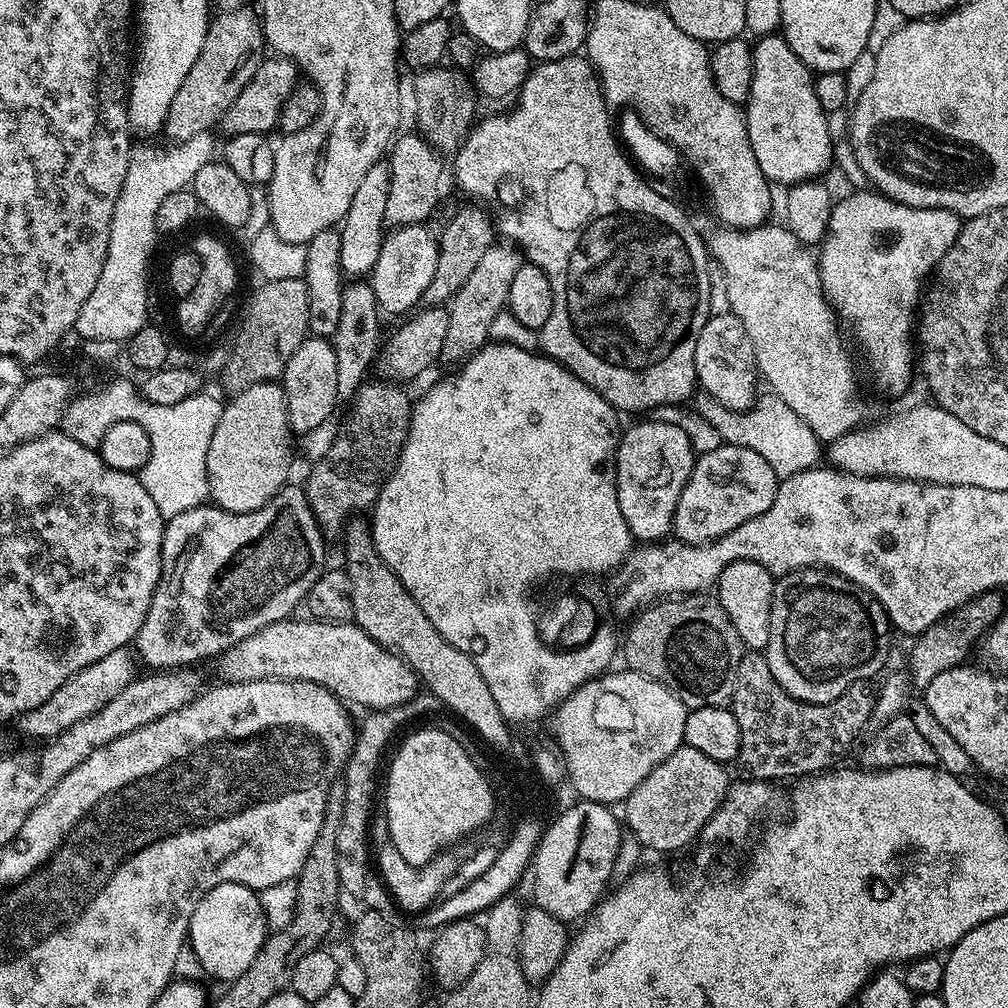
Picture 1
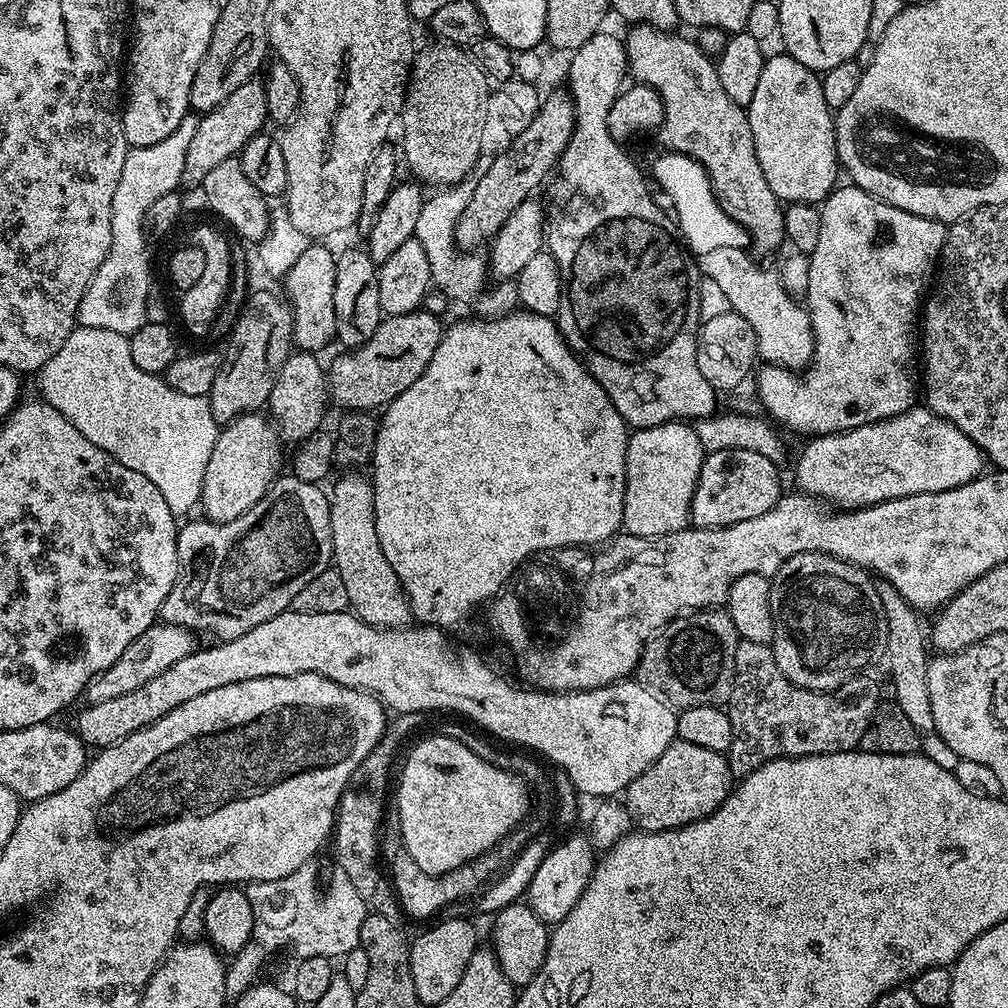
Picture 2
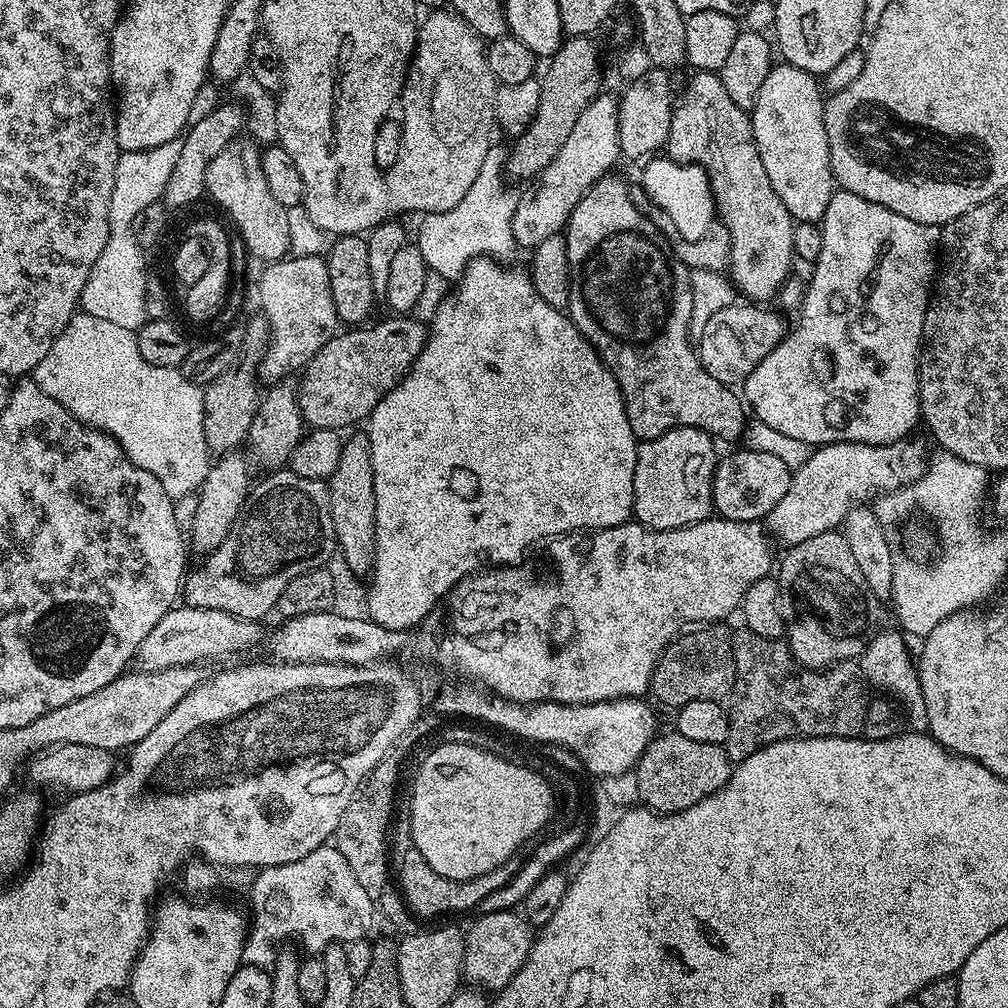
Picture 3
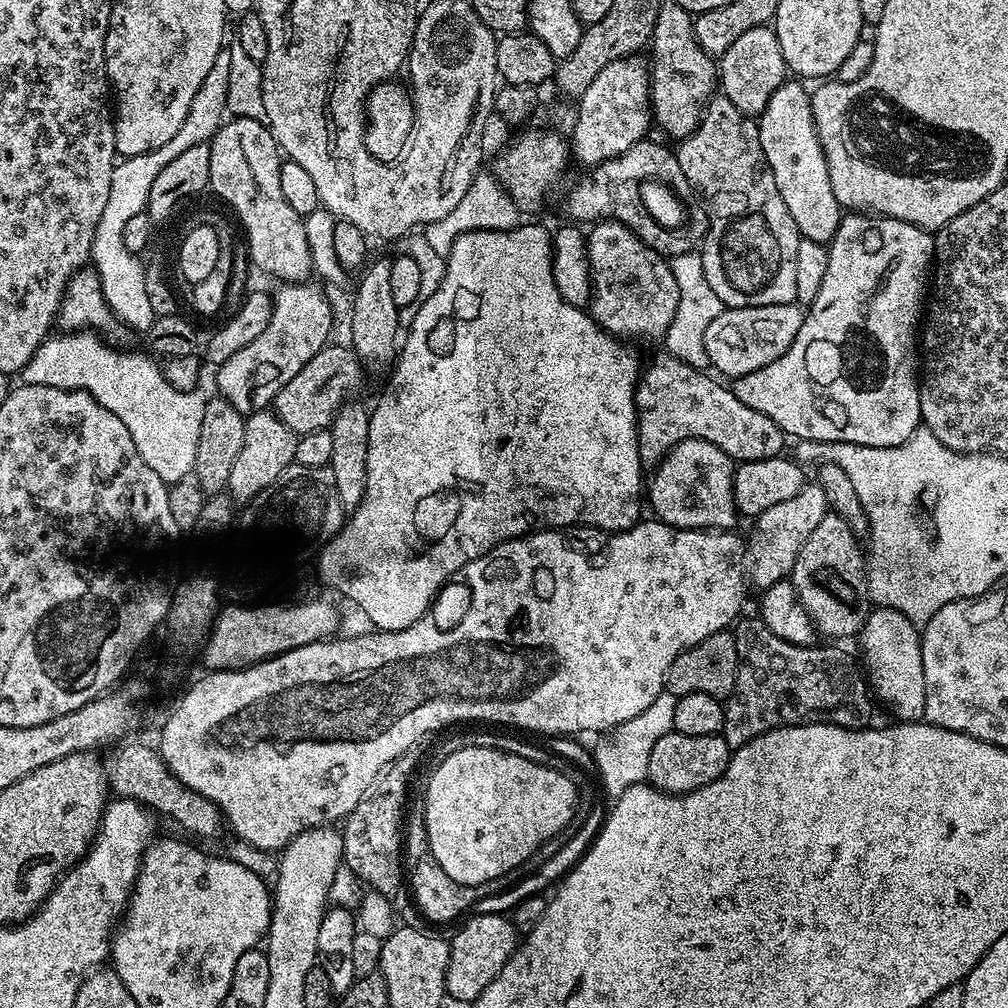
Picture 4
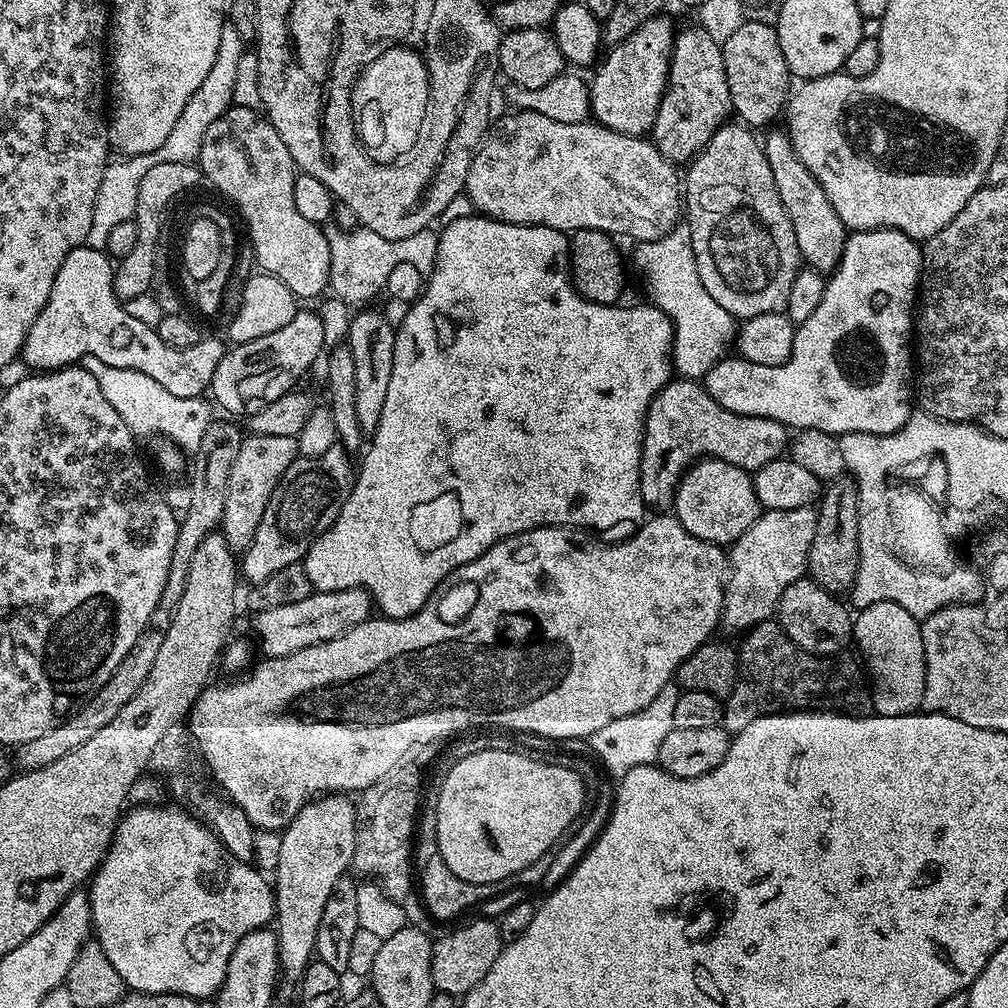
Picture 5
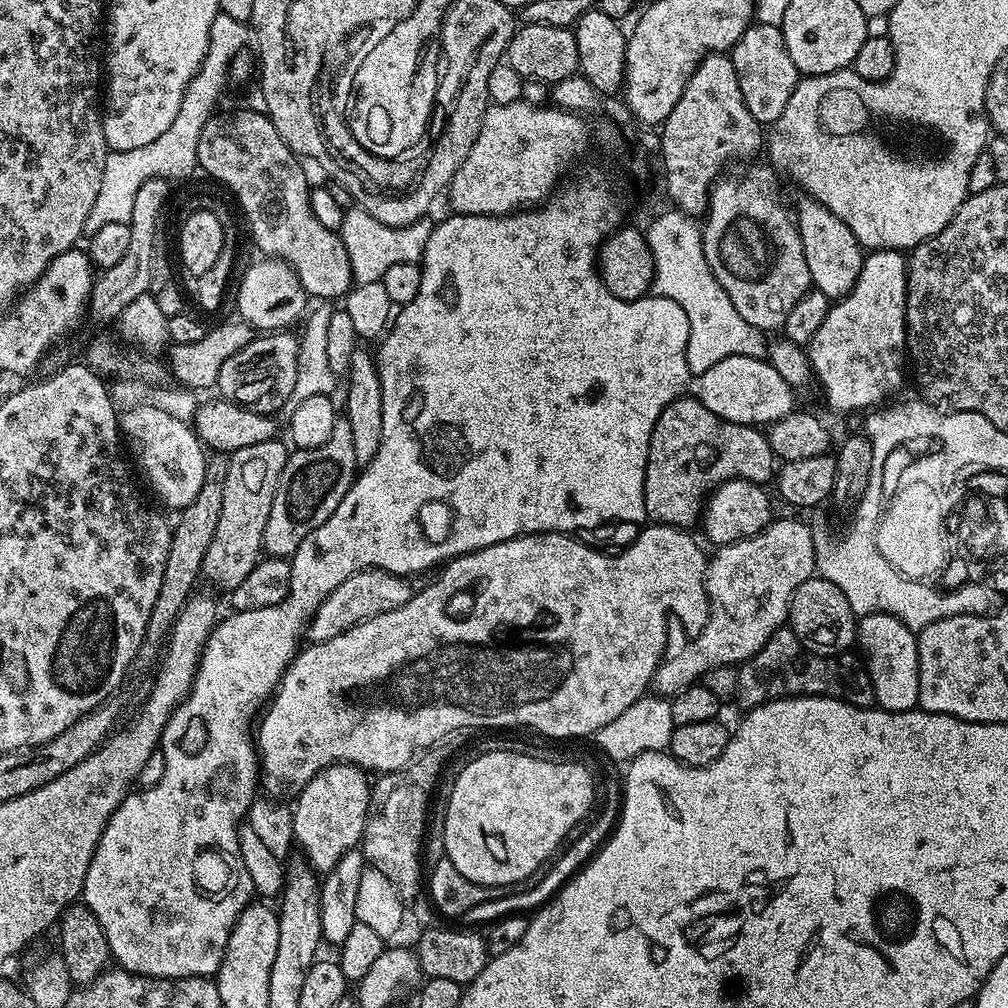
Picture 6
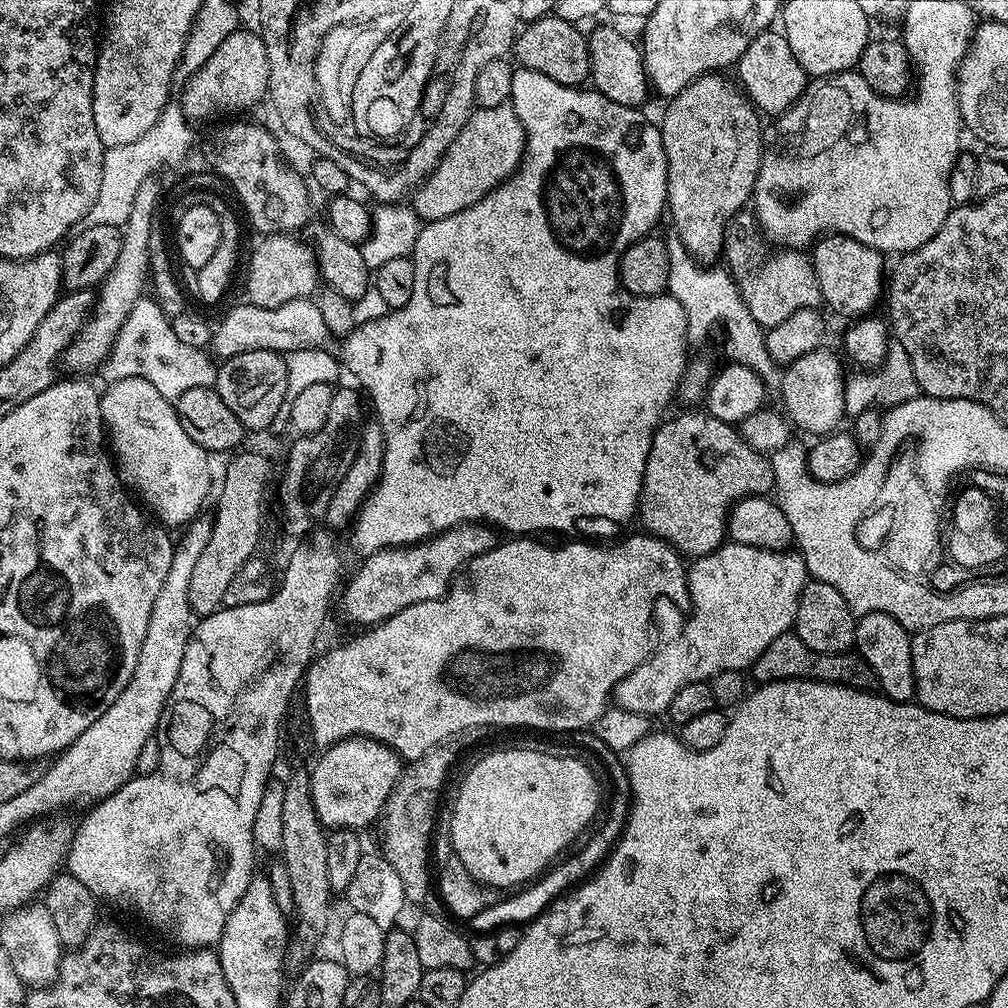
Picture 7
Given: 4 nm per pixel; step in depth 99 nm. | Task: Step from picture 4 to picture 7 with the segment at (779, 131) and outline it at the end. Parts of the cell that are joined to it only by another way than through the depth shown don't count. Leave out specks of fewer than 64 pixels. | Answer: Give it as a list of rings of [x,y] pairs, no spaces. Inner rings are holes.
[[[824,234],[812,245],[810,259],[818,278],[818,290],[822,290],[822,301],[838,315],[863,318],[875,309],[872,307],[879,300],[881,303],[886,292],[886,268],[884,272],[885,257],[878,250],[849,236]]]

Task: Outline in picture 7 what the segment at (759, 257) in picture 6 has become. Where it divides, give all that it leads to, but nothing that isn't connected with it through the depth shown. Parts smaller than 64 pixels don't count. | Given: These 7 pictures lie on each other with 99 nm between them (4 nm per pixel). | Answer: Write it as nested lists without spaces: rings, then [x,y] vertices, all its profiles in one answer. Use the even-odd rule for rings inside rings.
[[[748,210],[739,212],[728,226],[727,267],[754,322],[758,322],[761,328],[767,330],[778,326],[778,322],[790,318],[790,314],[795,314],[798,310],[820,308],[822,290],[818,290],[818,278],[811,259],[800,250],[776,250],[760,269],[752,268],[748,255],[758,251],[763,244],[766,244],[766,240],[756,223],[755,215]]]

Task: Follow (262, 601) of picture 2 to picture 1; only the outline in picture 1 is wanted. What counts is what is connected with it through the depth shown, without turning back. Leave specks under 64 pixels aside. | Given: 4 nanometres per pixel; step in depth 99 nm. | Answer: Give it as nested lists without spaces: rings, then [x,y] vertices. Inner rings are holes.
[[[292,487],[281,488],[278,494],[274,494],[274,498],[270,498],[270,502],[266,502],[266,506],[253,512],[227,512],[215,506],[201,506],[194,510],[186,510],[186,514],[178,514],[173,520],[165,523],[164,537],[162,538],[164,565],[160,575],[161,584],[156,588],[154,598],[150,602],[150,610],[146,610],[146,622],[142,622],[134,641],[134,652],[141,665],[149,664],[152,667],[149,669],[152,670],[179,670],[185,666],[196,666],[199,660],[208,660],[211,656],[212,659],[219,658],[223,652],[230,650],[230,646],[242,642],[242,638],[250,638],[250,634],[262,630],[274,622],[289,619],[295,613],[292,611],[299,604],[301,607],[305,603],[310,586],[314,586],[314,582],[326,568],[326,564],[324,564],[326,537],[320,531],[318,522],[310,510],[310,502],[303,487]]]

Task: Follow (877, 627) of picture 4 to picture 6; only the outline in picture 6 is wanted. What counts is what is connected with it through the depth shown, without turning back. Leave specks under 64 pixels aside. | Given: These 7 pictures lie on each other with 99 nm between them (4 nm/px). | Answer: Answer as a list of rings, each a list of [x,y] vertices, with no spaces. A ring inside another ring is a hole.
[[[885,612],[859,617],[856,644],[874,686],[875,707],[888,712],[911,712],[918,705],[917,633]]]

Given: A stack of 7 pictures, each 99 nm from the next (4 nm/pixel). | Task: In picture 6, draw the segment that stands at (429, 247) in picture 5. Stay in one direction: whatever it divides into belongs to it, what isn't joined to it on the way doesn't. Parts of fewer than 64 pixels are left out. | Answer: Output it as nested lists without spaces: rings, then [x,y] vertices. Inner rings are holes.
[[[356,204],[347,209],[338,231],[340,240],[346,246],[347,257],[350,258],[353,281],[356,284],[383,281],[386,271],[390,270],[395,262],[419,263],[435,228],[435,223],[431,220],[432,218],[427,216],[406,227],[390,227],[378,221],[360,205]]]

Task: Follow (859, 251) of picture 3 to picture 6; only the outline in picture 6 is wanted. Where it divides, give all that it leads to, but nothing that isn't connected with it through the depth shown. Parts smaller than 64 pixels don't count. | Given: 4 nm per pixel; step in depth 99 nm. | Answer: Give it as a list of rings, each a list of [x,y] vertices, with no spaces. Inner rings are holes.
[[[877,248],[869,251],[862,262],[858,282],[841,298],[835,301],[826,314],[826,322],[818,326],[814,338],[808,341],[806,351],[812,376],[824,391],[824,400],[836,414],[876,410],[891,401],[896,391],[904,384],[906,372],[906,282],[908,262],[903,251],[895,248]],[[735,356],[734,358],[722,358],[721,360],[713,360],[707,366],[701,367],[700,371],[695,373],[687,381],[687,395],[694,397],[698,402],[702,402],[702,406],[706,406],[706,410],[710,410],[710,414],[718,414],[718,418],[722,418],[726,422],[738,422],[739,424],[751,424],[753,426],[767,426],[773,424],[775,420],[786,418],[786,414],[790,414],[797,407],[796,396],[793,385],[786,382],[786,378],[782,378],[782,374],[778,374],[778,370],[774,370],[774,366],[769,364],[764,358],[746,358],[745,356]]]

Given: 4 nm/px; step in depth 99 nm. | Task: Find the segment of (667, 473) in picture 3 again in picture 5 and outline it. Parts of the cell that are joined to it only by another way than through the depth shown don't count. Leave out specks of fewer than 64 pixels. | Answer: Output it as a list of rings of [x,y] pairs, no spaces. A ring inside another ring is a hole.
[[[711,458],[696,461],[684,473],[684,476],[680,479],[680,485],[676,487],[676,499],[674,501],[676,519],[680,521],[682,527],[690,530],[690,534],[694,534],[694,538],[702,538],[706,542],[721,546],[735,544],[738,538],[742,538],[742,534],[746,534],[746,530],[750,530],[750,526],[754,526],[754,522],[762,511],[758,502],[758,494],[754,494],[752,478],[753,473],[734,466],[730,462],[722,462]]]

